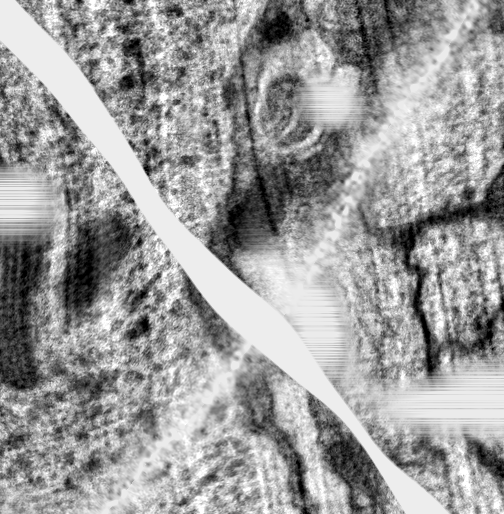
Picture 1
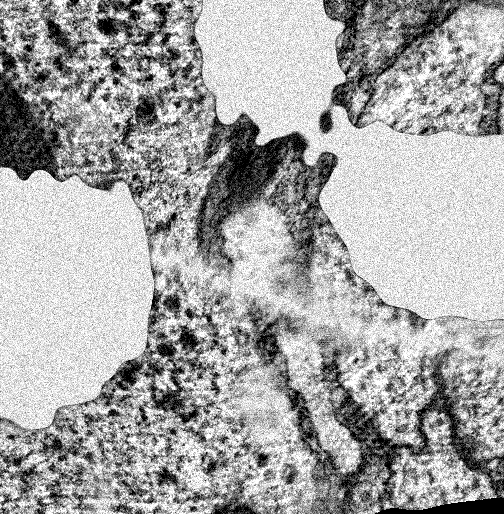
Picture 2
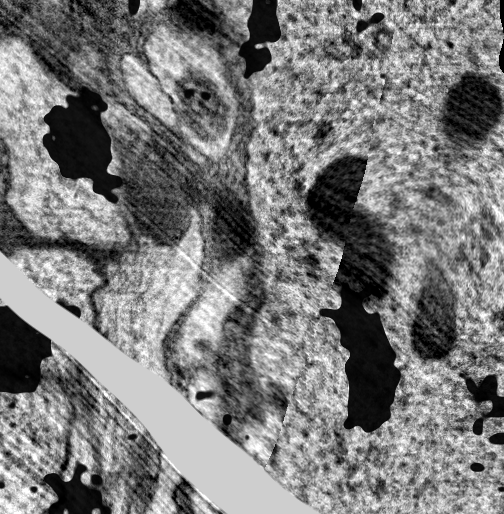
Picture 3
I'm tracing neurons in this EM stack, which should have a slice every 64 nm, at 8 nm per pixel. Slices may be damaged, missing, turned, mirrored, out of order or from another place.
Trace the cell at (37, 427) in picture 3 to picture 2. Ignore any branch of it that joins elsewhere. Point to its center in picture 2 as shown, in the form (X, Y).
(503, 393)

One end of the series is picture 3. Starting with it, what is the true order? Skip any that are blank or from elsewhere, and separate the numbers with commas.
3, 1, 2

